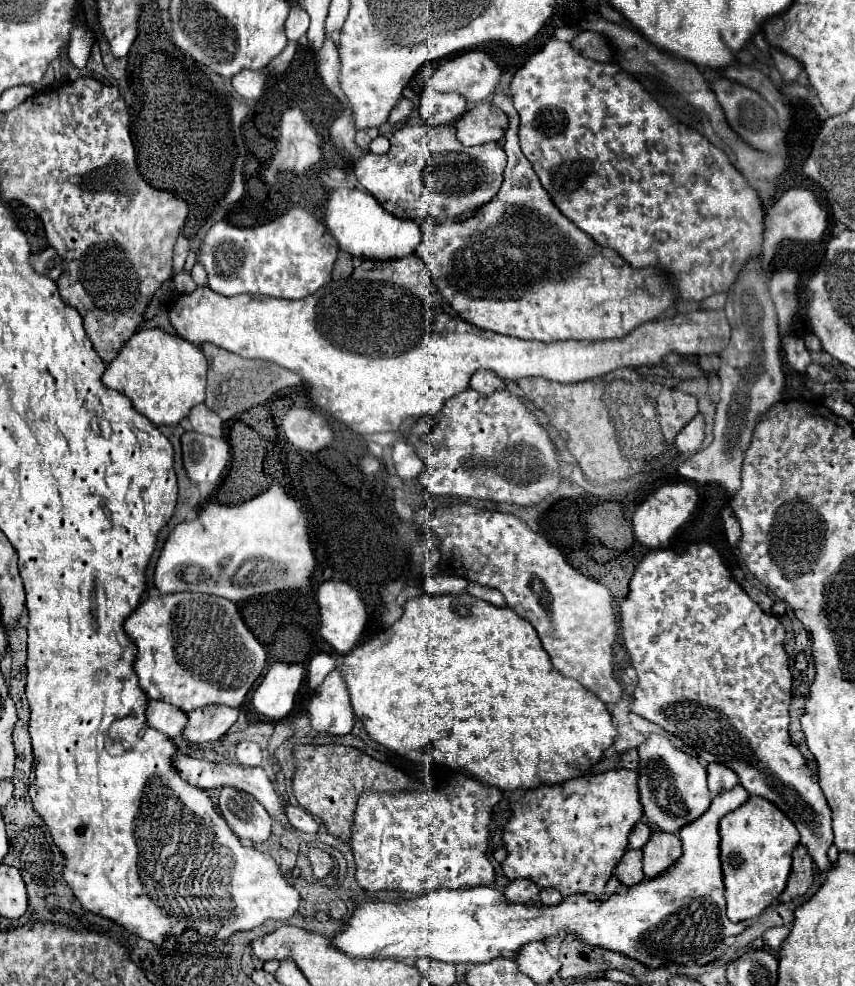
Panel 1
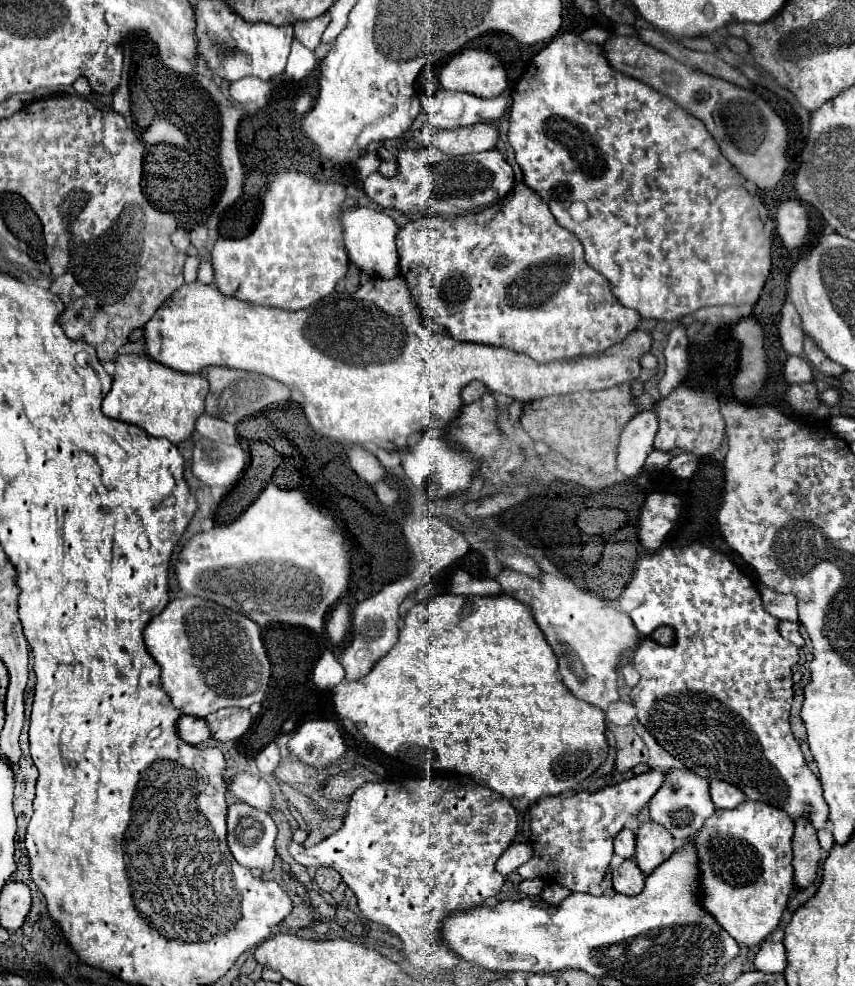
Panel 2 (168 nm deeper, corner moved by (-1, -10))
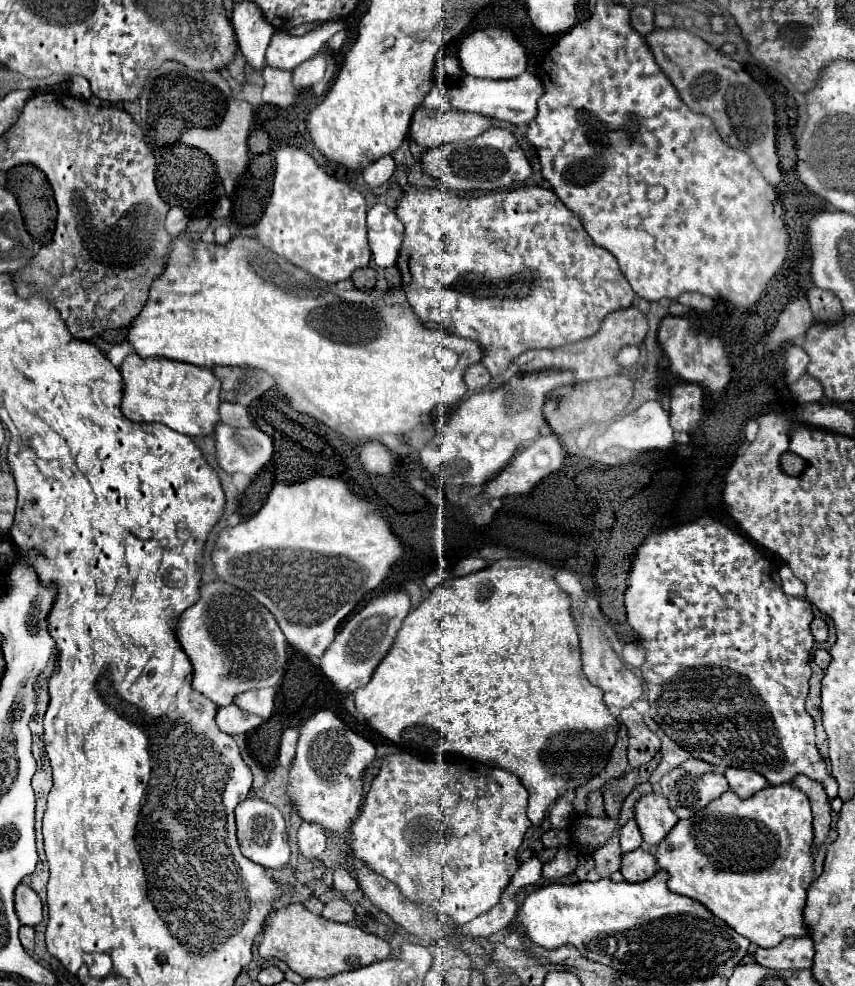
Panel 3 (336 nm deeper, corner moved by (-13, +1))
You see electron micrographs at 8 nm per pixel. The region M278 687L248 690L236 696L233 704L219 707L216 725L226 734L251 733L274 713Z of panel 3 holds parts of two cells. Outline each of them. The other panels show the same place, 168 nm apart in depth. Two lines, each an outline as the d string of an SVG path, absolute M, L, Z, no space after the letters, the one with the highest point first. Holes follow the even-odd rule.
M265 687L242 692L234 699L236 706L268 719L274 713L278 687Z
M233 703L217 709L215 722L218 728L226 734L245 735L258 729L265 722L265 718L251 712L245 712Z

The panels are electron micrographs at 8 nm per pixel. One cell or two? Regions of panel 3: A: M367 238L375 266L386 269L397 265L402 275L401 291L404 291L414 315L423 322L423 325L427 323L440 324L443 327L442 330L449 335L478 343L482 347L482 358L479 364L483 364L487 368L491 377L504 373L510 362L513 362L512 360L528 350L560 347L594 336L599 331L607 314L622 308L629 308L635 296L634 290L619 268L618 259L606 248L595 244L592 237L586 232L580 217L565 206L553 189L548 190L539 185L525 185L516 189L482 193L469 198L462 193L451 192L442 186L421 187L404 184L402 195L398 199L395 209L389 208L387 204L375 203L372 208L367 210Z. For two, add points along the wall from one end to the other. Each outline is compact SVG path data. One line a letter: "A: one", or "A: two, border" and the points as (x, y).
A: two, border (394, 209), (395, 216), (403, 226), (403, 236), (396, 260), (397, 264)

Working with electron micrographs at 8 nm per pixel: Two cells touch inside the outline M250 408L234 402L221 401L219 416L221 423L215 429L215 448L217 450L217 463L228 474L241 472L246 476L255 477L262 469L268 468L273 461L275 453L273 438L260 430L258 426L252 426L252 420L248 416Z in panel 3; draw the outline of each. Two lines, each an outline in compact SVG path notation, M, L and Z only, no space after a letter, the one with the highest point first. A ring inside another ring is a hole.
M221 401L219 416L221 423L234 428L246 428L252 426L252 420L248 416L250 408L234 402Z
M218 423L215 429L215 448L217 450L217 463L228 474L241 472L246 476L255 477L262 469L268 468L273 461L275 453L273 438L260 430L258 426L234 428L223 423Z

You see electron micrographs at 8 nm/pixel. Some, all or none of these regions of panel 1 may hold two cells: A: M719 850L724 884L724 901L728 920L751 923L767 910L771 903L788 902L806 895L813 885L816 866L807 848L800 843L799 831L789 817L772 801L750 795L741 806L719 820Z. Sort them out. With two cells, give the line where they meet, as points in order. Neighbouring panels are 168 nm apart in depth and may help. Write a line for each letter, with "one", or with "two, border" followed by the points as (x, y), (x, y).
A: two, border (799, 842), (792, 851), (790, 872), (786, 885), (778, 895), (777, 900)

